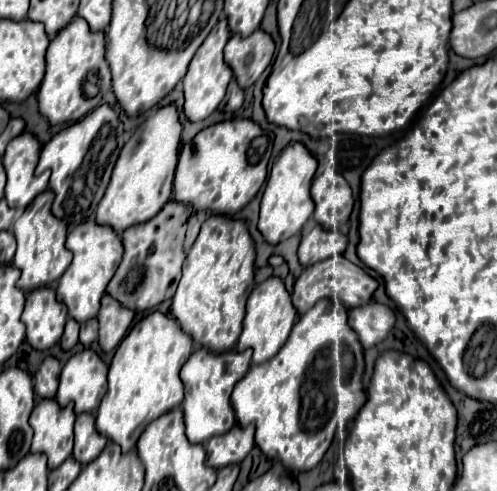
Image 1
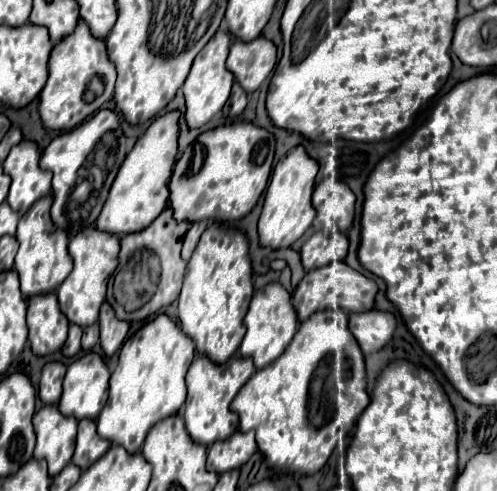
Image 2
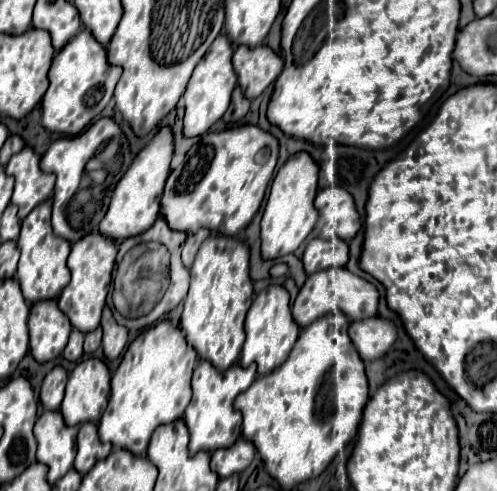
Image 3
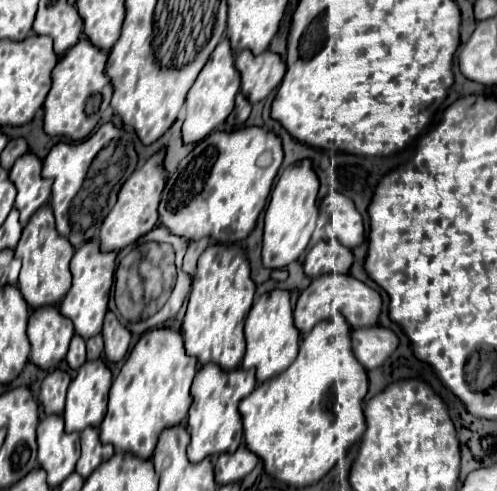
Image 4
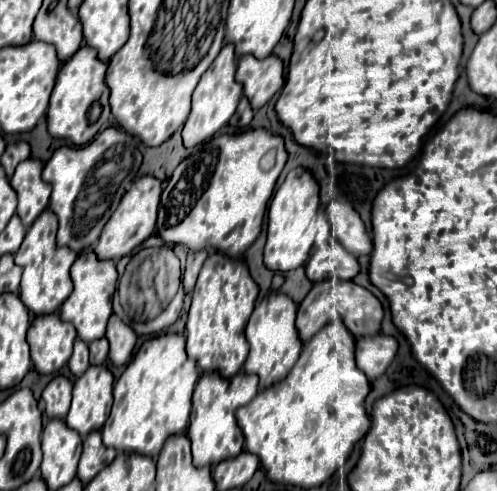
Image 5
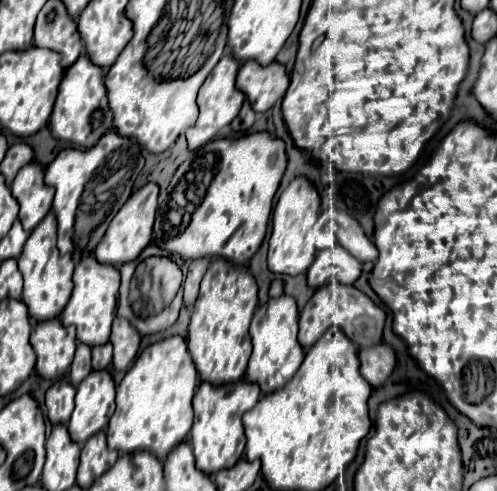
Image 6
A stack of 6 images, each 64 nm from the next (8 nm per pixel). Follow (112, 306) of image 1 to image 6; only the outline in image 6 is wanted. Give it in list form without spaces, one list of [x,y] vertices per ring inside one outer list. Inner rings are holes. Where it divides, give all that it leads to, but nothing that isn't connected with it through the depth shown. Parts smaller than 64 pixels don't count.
[[[116,318],[112,324],[112,336],[110,342],[114,346],[114,368],[116,370],[128,370],[134,362],[138,348],[140,348],[140,332],[130,326],[126,318]]]

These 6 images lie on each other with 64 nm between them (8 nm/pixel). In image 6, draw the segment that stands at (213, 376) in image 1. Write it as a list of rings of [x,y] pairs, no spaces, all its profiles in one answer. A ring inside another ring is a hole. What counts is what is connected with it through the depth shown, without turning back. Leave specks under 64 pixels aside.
[[[246,380],[216,388],[212,384],[200,384],[194,394],[194,426],[190,432],[190,446],[196,456],[196,468],[204,474],[216,474],[224,468],[232,468],[242,456],[246,446],[242,416],[260,400],[260,388]]]

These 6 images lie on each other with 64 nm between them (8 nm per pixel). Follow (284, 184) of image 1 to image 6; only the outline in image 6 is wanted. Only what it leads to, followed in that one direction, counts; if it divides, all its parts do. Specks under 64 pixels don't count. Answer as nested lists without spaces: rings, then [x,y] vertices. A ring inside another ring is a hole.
[[[296,178],[290,186],[282,192],[278,204],[274,206],[272,214],[272,238],[268,250],[268,268],[276,274],[298,276],[308,272],[314,262],[316,246],[314,246],[314,222],[320,212],[320,196],[316,188],[306,178]]]

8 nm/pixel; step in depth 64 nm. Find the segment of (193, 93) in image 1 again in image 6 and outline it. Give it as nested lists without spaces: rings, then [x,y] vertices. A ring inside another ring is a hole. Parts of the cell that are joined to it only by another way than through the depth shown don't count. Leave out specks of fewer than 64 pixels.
[[[224,54],[222,60],[216,64],[216,68],[212,70],[212,74],[206,78],[206,82],[202,84],[200,92],[198,92],[198,106],[200,106],[200,116],[196,120],[194,126],[190,126],[186,130],[186,138],[188,138],[188,148],[192,152],[196,152],[198,148],[202,148],[206,142],[210,142],[212,138],[216,138],[216,134],[228,126],[240,112],[240,106],[244,102],[244,94],[240,90],[236,90],[236,74],[240,70],[240,62],[230,56]]]

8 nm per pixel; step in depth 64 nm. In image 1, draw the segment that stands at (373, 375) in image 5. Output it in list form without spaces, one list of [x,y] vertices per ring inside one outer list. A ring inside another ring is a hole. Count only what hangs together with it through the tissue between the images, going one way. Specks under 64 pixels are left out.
[[[370,302],[348,312],[348,322],[358,334],[364,350],[380,344],[394,328],[394,312],[378,302]]]

